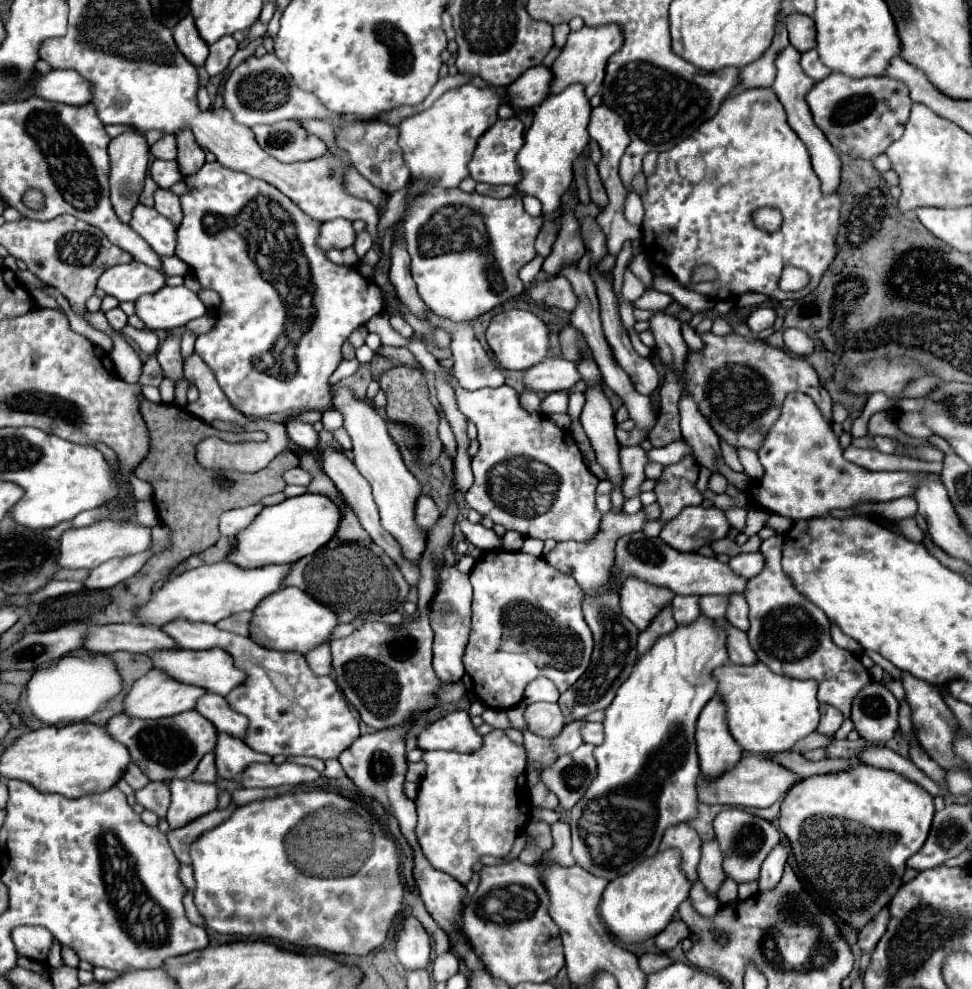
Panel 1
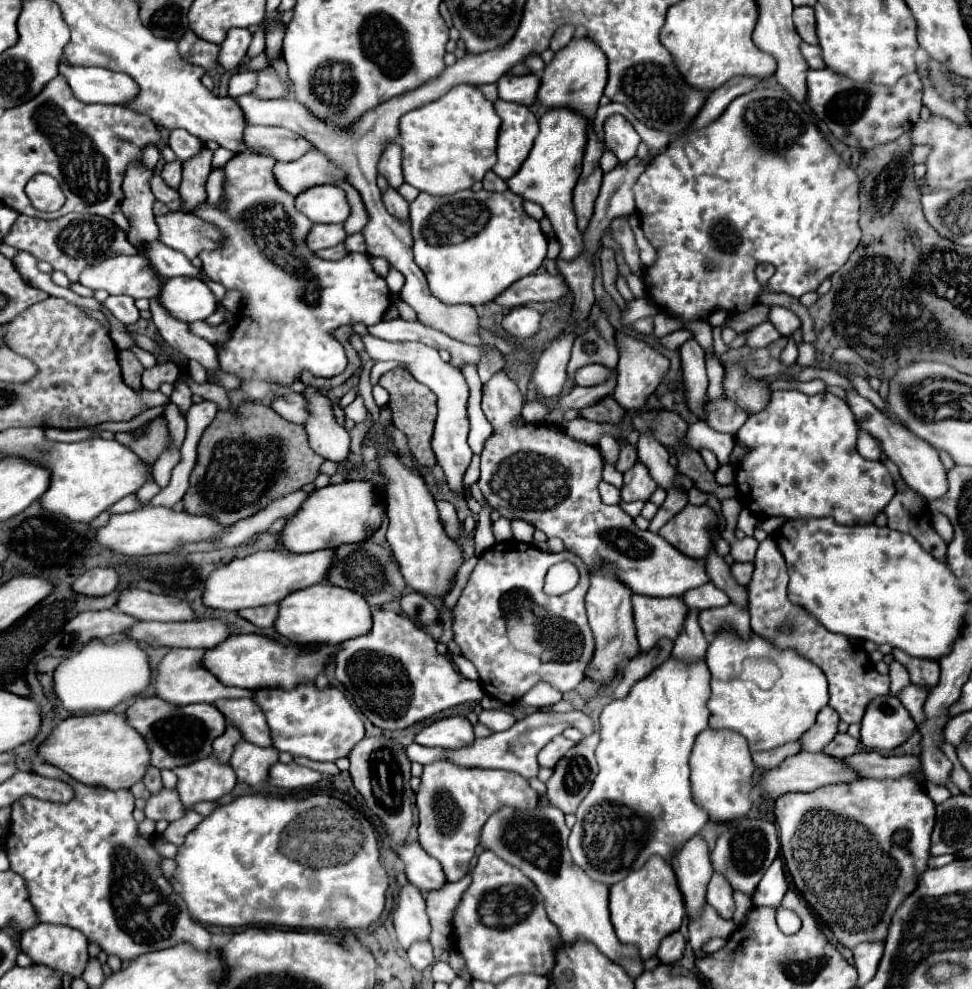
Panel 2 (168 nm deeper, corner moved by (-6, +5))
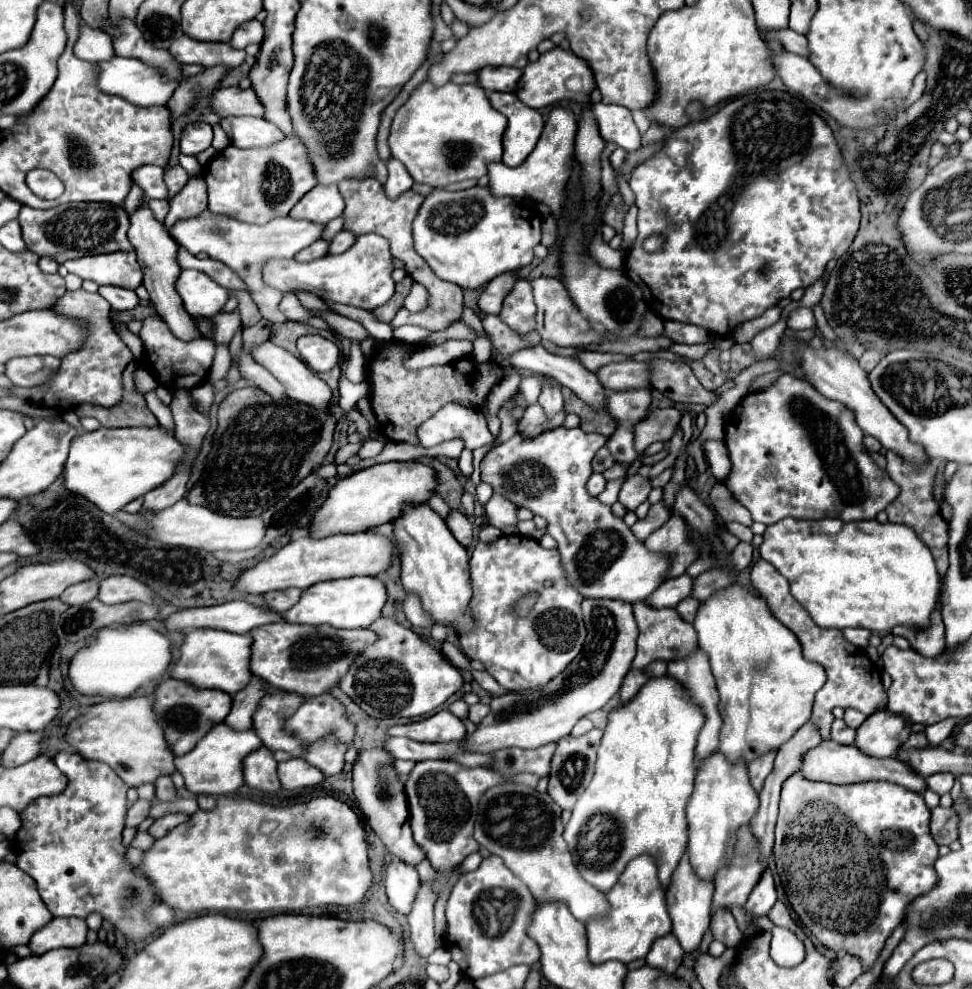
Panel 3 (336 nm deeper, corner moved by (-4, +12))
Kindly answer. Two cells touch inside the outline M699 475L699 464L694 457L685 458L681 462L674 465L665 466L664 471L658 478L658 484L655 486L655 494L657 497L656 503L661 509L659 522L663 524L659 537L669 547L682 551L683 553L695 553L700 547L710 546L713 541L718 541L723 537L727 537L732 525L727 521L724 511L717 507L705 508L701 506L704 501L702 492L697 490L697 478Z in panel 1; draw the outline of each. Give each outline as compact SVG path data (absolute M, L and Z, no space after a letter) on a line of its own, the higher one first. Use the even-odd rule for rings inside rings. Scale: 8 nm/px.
M694 457L665 466L654 490L661 509L660 523L668 523L685 507L701 505L704 499L702 492L697 490L698 475L699 464Z
M689 506L663 524L659 537L677 551L695 553L700 547L728 536L732 525L727 520L724 511L717 507Z

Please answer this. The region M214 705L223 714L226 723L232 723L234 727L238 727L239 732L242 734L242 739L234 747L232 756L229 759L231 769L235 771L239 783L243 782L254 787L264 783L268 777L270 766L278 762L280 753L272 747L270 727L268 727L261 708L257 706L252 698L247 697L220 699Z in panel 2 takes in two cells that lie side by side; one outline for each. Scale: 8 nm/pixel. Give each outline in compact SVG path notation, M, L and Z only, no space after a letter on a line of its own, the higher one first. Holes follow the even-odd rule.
M252 698L220 699L214 705L223 714L226 723L238 727L243 740L261 747L272 746L270 727L261 708Z
M241 739L233 749L229 763L239 783L257 787L266 781L270 766L278 762L279 754L272 746L261 747Z

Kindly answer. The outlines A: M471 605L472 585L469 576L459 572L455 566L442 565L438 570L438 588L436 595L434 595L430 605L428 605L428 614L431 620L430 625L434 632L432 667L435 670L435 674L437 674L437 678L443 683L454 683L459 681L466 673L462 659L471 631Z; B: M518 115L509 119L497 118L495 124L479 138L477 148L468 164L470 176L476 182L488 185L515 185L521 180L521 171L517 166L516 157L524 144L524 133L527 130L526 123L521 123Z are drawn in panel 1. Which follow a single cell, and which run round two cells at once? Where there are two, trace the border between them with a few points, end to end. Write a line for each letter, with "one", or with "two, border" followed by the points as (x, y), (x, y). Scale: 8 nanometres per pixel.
A: one
B: one

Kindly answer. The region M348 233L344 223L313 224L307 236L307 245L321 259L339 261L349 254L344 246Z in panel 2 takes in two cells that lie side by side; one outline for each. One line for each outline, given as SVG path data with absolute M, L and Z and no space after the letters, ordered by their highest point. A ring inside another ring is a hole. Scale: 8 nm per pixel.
M344 223L313 224L307 236L307 245L313 252L324 248L331 248L336 244L344 243L348 238Z
M344 243L336 244L331 248L324 248L316 252L321 259L339 261L349 254Z

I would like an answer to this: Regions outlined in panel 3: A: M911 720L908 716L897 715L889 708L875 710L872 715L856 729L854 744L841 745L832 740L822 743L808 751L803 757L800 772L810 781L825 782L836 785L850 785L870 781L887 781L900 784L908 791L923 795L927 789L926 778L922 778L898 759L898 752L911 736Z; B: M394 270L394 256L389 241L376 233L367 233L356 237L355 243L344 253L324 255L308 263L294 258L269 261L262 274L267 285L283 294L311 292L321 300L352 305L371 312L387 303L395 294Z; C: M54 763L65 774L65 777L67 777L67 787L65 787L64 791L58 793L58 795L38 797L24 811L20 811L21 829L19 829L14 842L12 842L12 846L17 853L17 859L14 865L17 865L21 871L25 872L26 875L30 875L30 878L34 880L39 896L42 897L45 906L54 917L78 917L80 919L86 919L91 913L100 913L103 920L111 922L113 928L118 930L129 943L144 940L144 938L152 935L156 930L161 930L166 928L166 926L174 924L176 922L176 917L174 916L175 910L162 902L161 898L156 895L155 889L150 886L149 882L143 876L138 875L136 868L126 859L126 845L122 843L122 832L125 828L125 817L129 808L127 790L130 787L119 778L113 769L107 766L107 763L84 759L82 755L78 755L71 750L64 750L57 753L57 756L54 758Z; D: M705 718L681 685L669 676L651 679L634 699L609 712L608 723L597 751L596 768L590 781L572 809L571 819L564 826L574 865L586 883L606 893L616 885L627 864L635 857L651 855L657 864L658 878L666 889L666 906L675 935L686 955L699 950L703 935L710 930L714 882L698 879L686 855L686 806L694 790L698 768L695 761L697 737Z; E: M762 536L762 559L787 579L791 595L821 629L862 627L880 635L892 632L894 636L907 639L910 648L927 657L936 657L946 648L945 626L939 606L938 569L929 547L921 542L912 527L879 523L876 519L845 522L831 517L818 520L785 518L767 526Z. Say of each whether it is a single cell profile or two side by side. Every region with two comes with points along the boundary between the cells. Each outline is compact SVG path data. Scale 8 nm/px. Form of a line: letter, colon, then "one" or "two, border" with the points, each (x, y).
A: two, border (853, 744), (871, 756), (886, 757), (896, 755)
B: one
C: one
D: two, border (685, 855), (677, 863), (667, 889)
E: two, border (938, 605), (930, 613), (927, 625), (913, 627), (906, 624), (897, 624), (892, 631)

